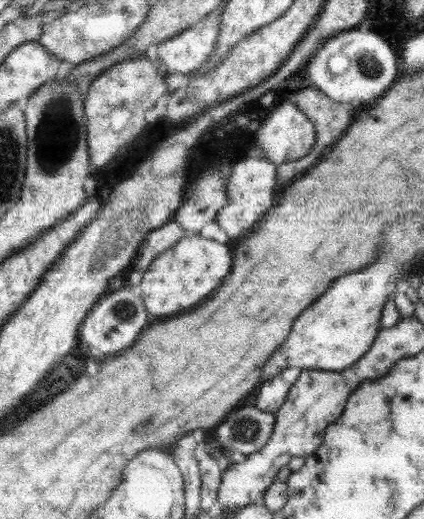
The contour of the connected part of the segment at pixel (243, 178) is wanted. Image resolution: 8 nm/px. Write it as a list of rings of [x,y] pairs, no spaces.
[[[246,159],[236,163],[229,177],[226,188],[228,188],[228,203],[220,209],[216,215],[217,223],[221,231],[224,231],[229,241],[234,237],[240,237],[254,227],[274,204],[278,185],[277,166],[266,159]]]

